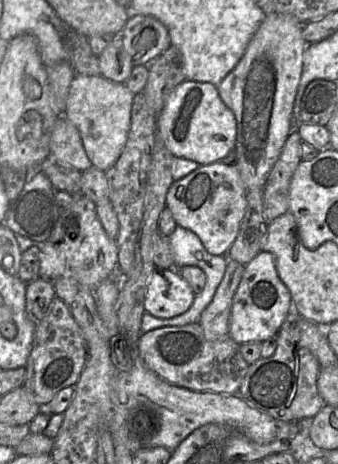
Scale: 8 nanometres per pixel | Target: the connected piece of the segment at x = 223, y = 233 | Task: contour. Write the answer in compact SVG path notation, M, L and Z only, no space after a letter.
M220 161L200 165L172 183L166 195L177 225L194 232L211 255L226 256L235 241L247 209L247 191L238 168Z

